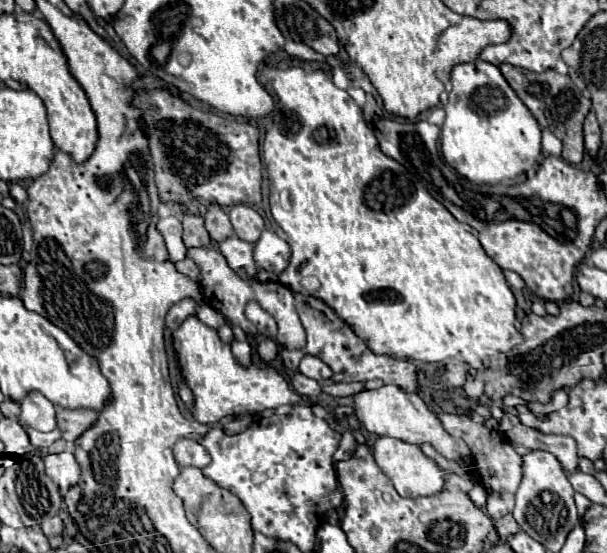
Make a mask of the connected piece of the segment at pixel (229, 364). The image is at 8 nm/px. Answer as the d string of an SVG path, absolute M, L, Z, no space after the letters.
M189 316L173 332L173 347L181 366L181 375L193 390L193 418L201 424L211 426L231 414L259 414L265 408L301 402L301 396L289 388L285 378L273 366L241 366L231 352L231 344L223 342L217 336L217 330L201 324L195 316Z

